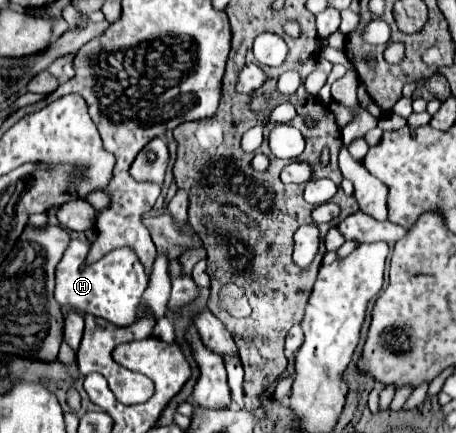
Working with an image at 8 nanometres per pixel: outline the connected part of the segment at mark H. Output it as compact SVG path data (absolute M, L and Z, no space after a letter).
M72 239L69 243L55 272L55 300L65 308L93 314L109 322L133 322L139 298L149 280L143 264L139 258L135 258L131 248L119 248L105 254L99 262L86 266L84 261L89 252L89 243L87 239Z

